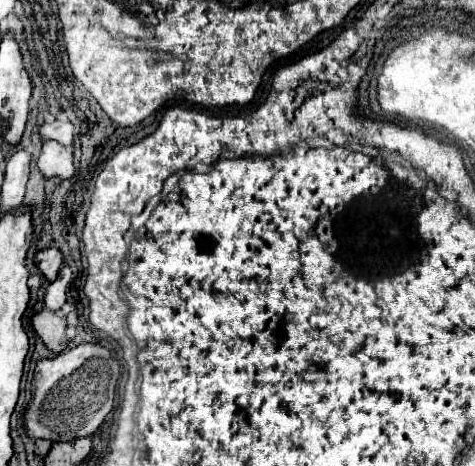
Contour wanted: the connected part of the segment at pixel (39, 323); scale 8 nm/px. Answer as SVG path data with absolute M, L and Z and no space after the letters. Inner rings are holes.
M44 308L42 312L34 314L32 326L52 352L64 352L68 348L70 340L66 338L66 318L60 312Z

